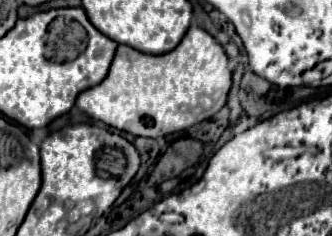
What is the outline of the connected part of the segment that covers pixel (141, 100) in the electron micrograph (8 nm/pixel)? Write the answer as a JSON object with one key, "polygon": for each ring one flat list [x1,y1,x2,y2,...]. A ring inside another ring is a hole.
{"polygon":[[189,27,181,43,163,55,147,55,129,45,119,45,115,59,111,63,109,75,95,87,85,89,77,97,77,107,95,121,103,121,109,127,131,133,135,137,161,137,193,127,209,117,213,117,227,101,231,87,231,69,225,49,201,27]]}

